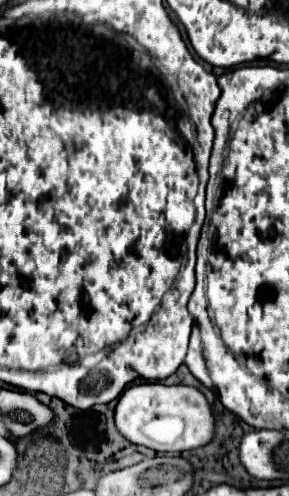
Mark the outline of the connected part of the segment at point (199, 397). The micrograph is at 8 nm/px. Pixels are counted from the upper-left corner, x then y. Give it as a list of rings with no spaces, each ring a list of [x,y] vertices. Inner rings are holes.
[[[140,383],[140,385],[130,385],[118,399],[116,411],[114,411],[114,421],[118,431],[134,445],[144,445],[150,447],[154,451],[162,451],[162,453],[180,453],[180,451],[188,451],[188,449],[196,449],[206,445],[212,435],[214,435],[214,417],[210,411],[210,405],[206,401],[206,397],[194,389],[194,387],[186,387],[186,385],[162,385],[162,383]]]

